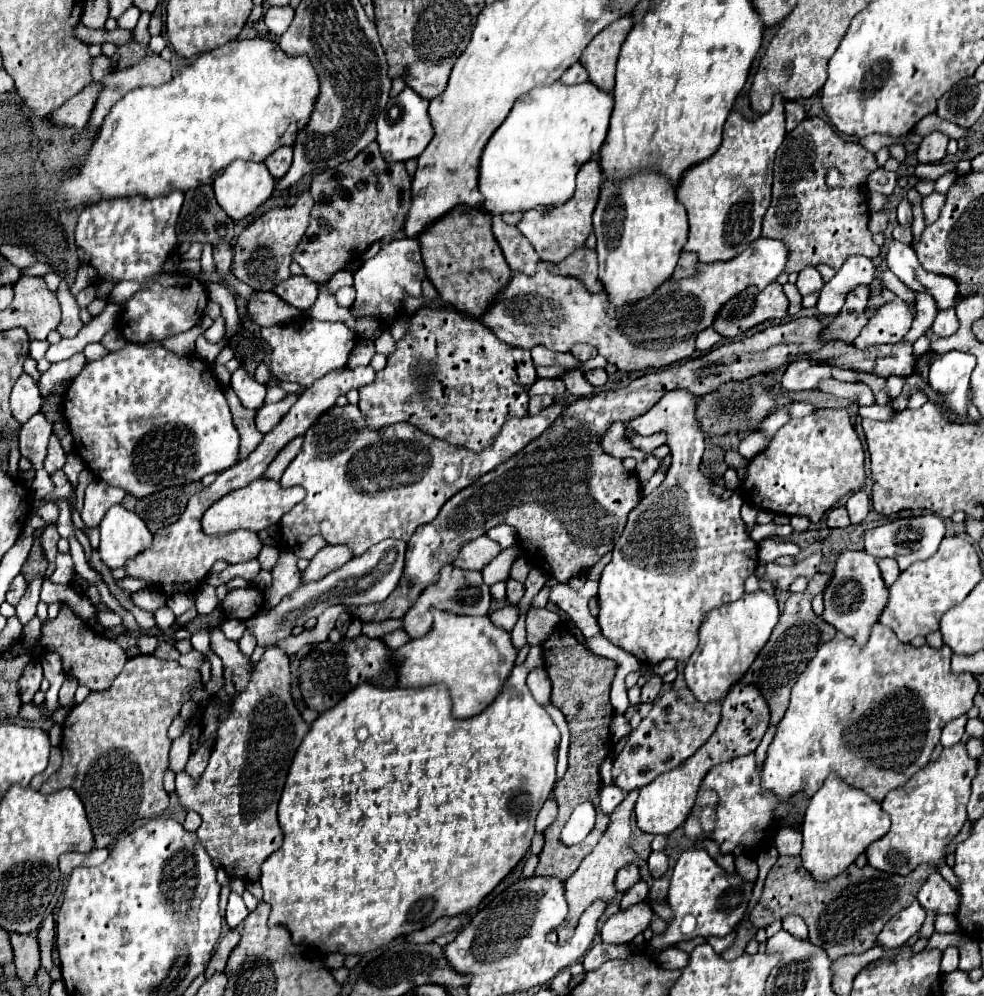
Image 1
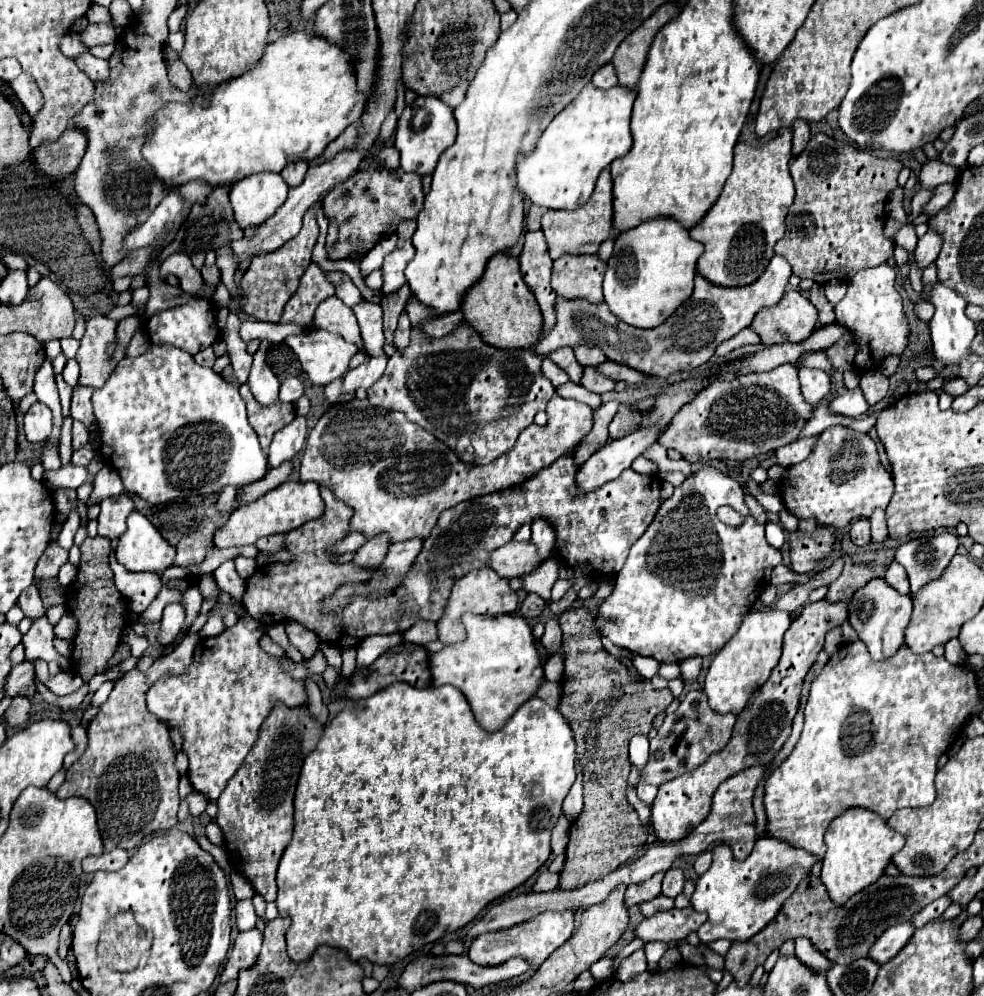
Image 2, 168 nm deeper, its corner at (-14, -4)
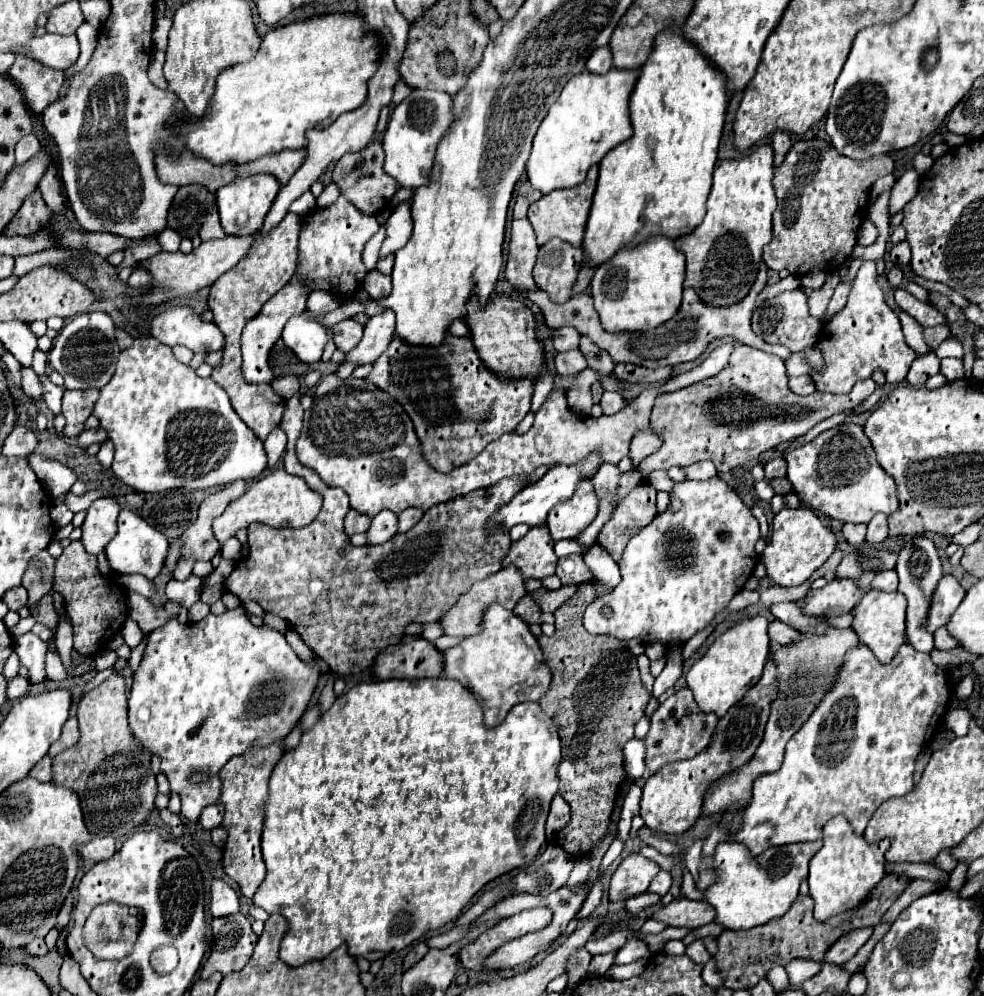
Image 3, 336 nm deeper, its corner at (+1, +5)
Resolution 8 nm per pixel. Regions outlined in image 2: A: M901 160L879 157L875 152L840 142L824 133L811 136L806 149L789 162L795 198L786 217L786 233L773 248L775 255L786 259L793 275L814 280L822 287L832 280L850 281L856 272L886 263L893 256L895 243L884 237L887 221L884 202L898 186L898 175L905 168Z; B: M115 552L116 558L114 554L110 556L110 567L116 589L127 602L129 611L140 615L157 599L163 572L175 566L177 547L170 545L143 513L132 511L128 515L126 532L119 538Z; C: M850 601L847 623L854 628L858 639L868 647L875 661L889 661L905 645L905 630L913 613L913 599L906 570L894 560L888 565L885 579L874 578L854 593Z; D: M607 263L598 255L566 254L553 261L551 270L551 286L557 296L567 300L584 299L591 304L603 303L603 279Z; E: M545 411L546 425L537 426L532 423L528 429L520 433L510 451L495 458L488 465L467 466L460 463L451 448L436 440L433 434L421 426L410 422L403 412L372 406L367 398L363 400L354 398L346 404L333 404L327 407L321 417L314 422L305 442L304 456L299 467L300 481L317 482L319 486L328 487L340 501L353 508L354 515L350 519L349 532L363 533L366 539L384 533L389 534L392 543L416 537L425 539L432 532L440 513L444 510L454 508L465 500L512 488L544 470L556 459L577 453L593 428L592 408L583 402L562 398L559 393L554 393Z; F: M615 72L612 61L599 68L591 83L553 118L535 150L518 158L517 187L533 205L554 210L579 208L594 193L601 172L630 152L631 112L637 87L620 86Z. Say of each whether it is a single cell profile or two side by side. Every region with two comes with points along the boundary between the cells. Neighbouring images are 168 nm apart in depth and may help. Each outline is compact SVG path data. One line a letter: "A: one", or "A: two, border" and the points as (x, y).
A: one
B: two, border (116, 558), (127, 570), (133, 572), (153, 572), (161, 576)
C: two, border (885, 579), (893, 589), (899, 593), (909, 595)
D: one
E: one
F: two, border (590, 83), (603, 89), (619, 85)

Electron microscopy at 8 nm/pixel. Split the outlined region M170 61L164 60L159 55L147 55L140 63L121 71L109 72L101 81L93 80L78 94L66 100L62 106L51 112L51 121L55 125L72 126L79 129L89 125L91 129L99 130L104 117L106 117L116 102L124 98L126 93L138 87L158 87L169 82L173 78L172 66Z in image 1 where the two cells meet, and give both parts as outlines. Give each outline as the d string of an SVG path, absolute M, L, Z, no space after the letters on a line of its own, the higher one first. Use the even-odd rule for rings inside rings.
M147 55L140 63L130 68L109 72L101 80L104 88L90 115L91 129L97 132L112 106L124 98L130 90L138 87L158 87L169 82L173 78L170 65L170 61L164 60L159 55Z
M93 80L78 94L66 100L62 106L51 112L51 121L55 125L72 126L79 129L89 125L90 115L104 88L103 82Z

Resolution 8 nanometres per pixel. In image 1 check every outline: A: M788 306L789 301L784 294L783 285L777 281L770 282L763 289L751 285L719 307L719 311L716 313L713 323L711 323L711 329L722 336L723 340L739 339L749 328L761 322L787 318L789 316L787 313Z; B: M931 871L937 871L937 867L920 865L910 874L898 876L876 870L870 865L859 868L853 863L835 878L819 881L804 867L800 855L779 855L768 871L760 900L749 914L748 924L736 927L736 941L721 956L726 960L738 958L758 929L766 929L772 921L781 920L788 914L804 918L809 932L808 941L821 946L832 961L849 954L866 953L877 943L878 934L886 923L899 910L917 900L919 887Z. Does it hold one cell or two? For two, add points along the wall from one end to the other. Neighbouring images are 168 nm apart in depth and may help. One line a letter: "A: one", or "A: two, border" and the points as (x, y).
A: one
B: one

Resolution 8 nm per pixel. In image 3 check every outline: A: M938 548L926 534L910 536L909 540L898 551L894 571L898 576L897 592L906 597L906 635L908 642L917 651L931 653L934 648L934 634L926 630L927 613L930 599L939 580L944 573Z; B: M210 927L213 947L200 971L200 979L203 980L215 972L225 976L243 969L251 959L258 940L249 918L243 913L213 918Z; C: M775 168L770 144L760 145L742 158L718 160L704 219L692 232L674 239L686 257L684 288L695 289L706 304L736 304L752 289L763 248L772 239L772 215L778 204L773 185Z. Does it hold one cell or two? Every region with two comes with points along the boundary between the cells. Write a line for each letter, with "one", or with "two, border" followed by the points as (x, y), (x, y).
A: one
B: one
C: one

